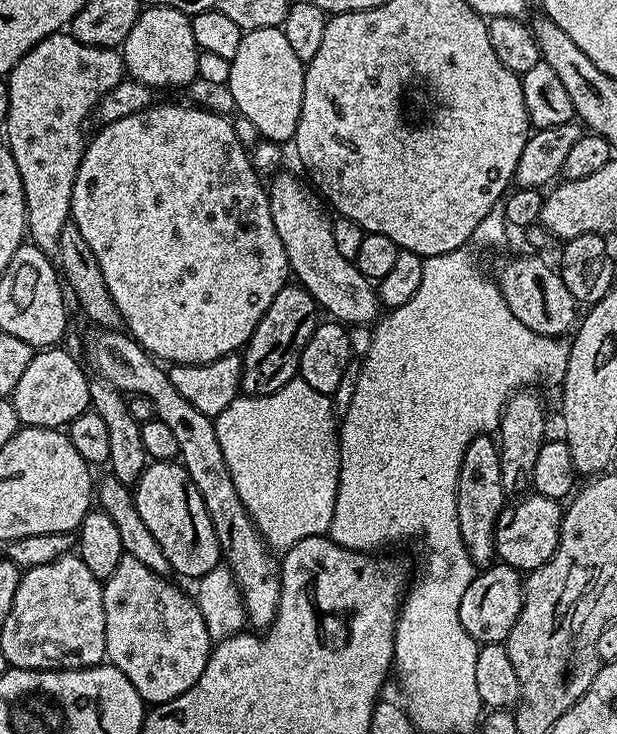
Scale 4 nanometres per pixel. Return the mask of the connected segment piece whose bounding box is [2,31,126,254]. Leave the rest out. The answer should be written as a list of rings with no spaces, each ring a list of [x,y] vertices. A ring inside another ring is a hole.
[[[63,31],[53,36],[42,38],[38,46],[27,52],[12,71],[8,73],[8,93],[10,110],[8,119],[3,121],[2,128],[8,131],[6,143],[18,166],[18,174],[24,187],[24,206],[26,209],[26,232],[31,243],[37,244],[43,252],[56,254],[62,234],[62,226],[70,223],[72,214],[72,191],[78,166],[84,157],[86,135],[84,123],[96,111],[96,103],[106,95],[118,82],[125,79],[124,57],[115,48],[99,48],[78,42],[71,34]]]

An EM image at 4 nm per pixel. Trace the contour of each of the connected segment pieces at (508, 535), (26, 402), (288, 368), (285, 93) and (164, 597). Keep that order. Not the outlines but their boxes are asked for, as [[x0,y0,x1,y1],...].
[[496,494,562,574],[11,346,91,428],[240,283,318,396],[226,28,306,145],[102,554,214,706]]

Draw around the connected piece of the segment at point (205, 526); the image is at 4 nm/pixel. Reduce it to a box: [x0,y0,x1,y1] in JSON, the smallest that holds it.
[134,459,222,578]

